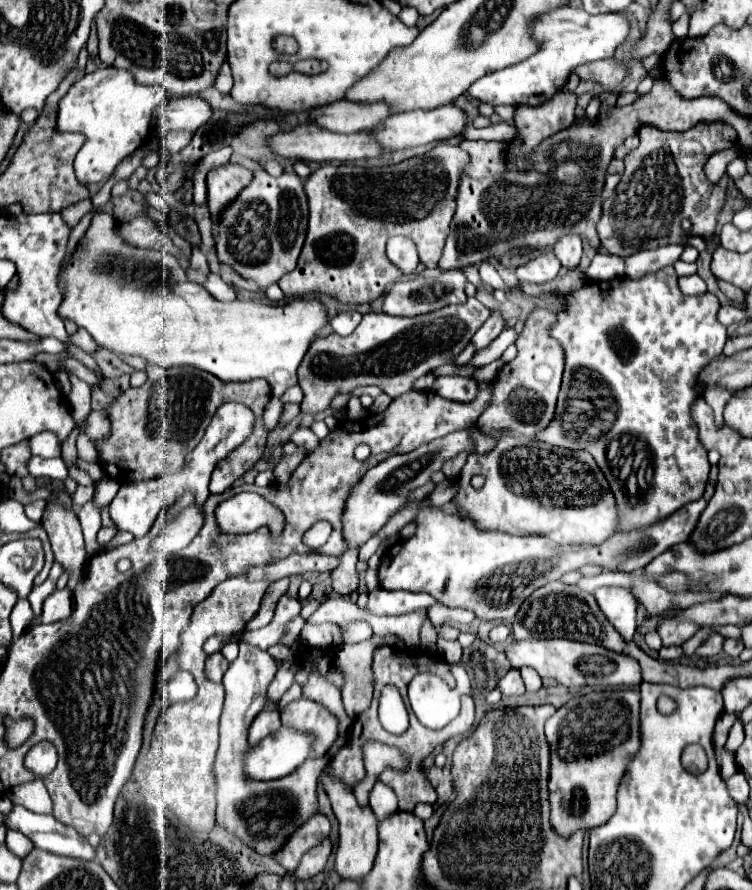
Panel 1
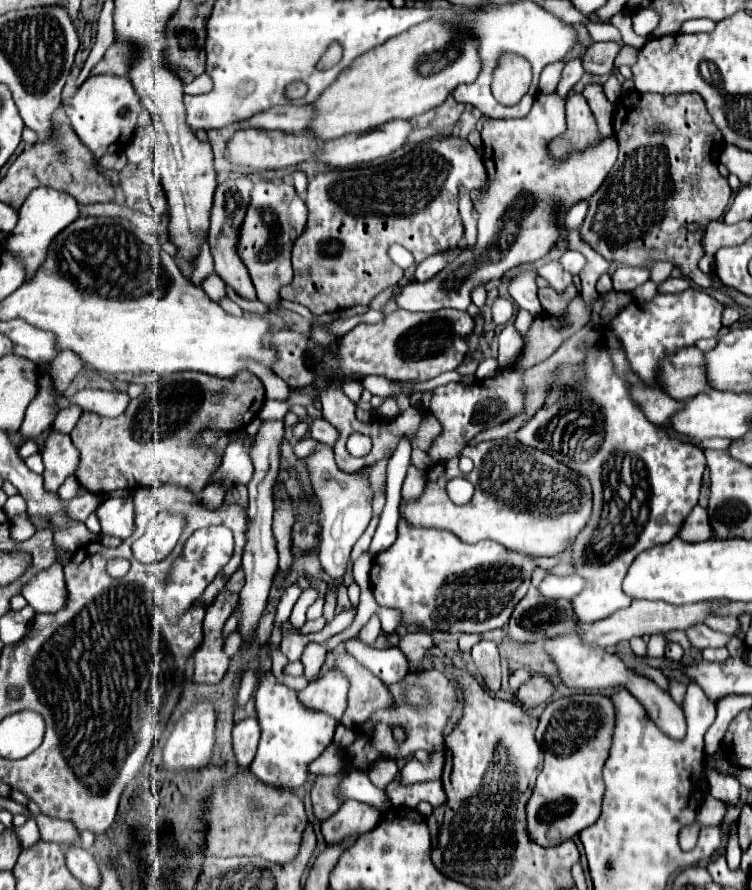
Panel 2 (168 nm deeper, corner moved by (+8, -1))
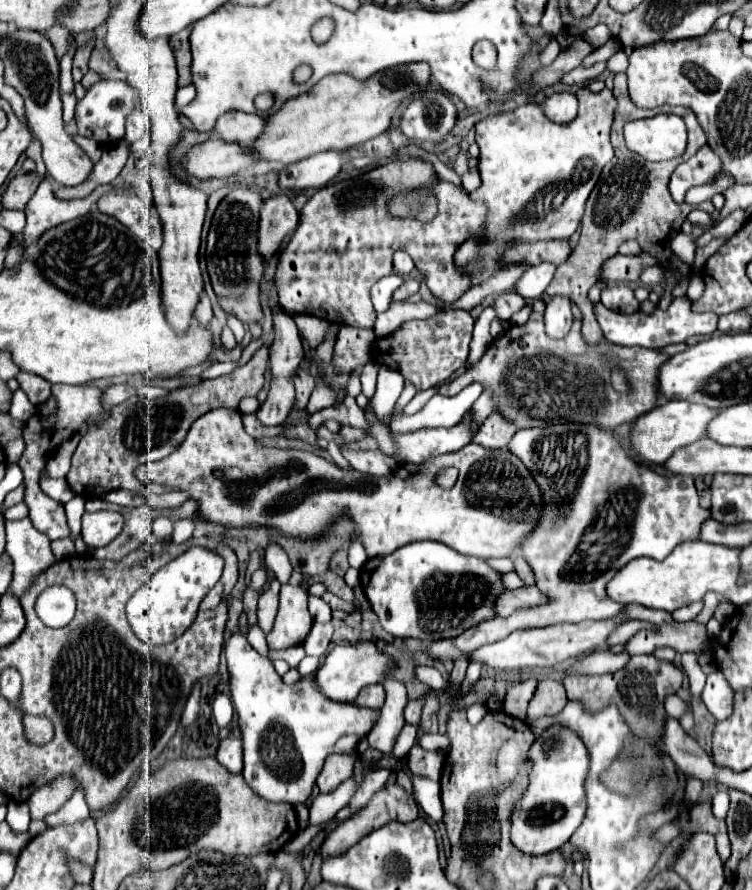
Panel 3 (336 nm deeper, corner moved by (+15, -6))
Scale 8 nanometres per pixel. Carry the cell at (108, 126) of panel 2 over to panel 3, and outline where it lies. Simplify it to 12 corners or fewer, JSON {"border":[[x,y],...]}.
{"border":[[99,80],[75,108],[77,132],[113,144],[135,108],[127,82]]}

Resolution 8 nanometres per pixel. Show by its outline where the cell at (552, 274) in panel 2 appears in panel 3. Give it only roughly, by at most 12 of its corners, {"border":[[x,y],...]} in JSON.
{"border":[[551,298],[545,310],[545,332],[553,340],[569,334],[571,302]]}

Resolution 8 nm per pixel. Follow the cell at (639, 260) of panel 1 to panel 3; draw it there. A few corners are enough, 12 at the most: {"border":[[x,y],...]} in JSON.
{"border":[[627,284],[607,286],[601,304],[617,314],[633,314],[639,302]]}

